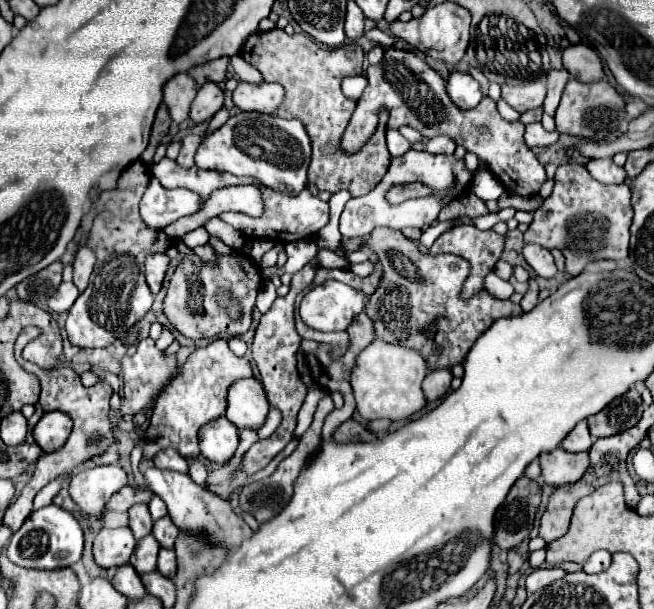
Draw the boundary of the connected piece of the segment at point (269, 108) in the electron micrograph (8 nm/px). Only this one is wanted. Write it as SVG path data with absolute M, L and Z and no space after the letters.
M240 81L238 87L234 89L232 99L240 111L258 111L274 115L284 99L284 87L278 83L264 83L264 81L260 85Z

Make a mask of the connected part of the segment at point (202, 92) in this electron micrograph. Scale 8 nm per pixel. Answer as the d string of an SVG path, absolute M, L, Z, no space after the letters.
M206 83L198 89L196 99L192 101L190 109L190 119L194 123L204 123L210 121L216 111L224 107L224 93L216 83Z

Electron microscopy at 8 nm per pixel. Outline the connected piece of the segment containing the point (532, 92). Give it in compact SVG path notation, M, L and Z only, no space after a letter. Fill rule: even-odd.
M532 81L526 85L518 85L518 87L502 85L502 99L510 107L514 107L518 113L540 107L544 97L546 97L546 85L542 81Z

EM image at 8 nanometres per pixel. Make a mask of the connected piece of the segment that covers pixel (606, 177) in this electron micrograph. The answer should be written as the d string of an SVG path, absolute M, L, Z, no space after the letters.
M588 159L586 169L600 183L624 183L626 169L618 167L612 159Z

